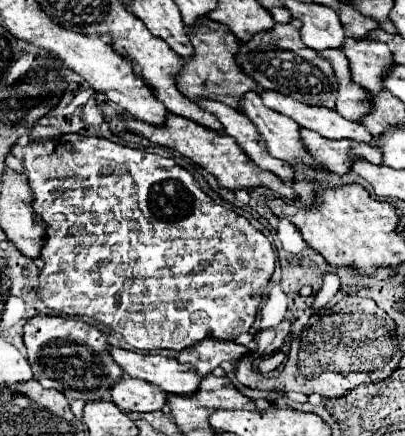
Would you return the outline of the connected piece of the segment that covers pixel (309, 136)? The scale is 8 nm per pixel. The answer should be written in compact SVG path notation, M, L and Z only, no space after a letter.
M302 129L302 141L312 153L312 157L326 165L332 173L344 175L352 169L352 163L356 159L368 159L374 165L382 165L382 153L376 151L376 147L366 145L366 143L356 143L352 139L340 139L340 141L330 141L320 137L314 131Z

